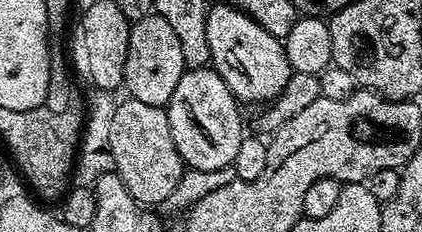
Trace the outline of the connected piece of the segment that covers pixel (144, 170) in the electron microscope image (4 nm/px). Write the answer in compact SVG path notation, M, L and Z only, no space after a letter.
M131 98L119 101L114 110L110 127L109 152L113 155L113 166L122 178L126 190L140 204L160 206L180 185L186 165L174 146L174 134L170 134L170 122L164 108L149 106Z

